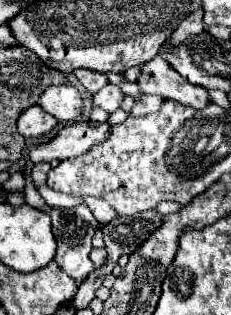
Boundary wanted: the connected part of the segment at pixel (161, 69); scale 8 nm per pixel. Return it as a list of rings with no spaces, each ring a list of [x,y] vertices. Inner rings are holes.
[[[160,56],[152,58],[150,62],[146,62],[142,66],[138,84],[144,94],[158,94],[166,100],[174,100],[174,102],[178,102],[182,106],[190,106],[194,110],[202,110],[212,102],[212,98],[208,96],[208,90],[204,86],[192,84],[186,78],[182,78]]]

